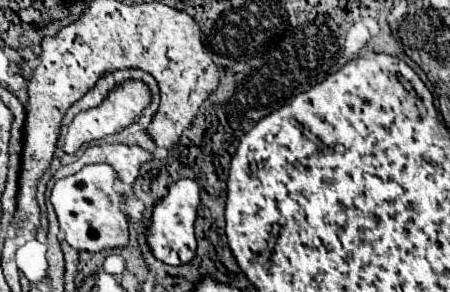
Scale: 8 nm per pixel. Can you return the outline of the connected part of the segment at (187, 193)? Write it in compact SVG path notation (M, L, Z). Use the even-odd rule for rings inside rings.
M189 178L175 182L169 188L169 194L163 196L153 206L151 224L145 230L145 238L147 238L147 246L149 246L151 254L157 260L171 264L171 266L179 266L179 264L187 264L193 258L193 254L195 254L193 222L195 222L197 206L199 206L199 186L195 180L189 180Z

